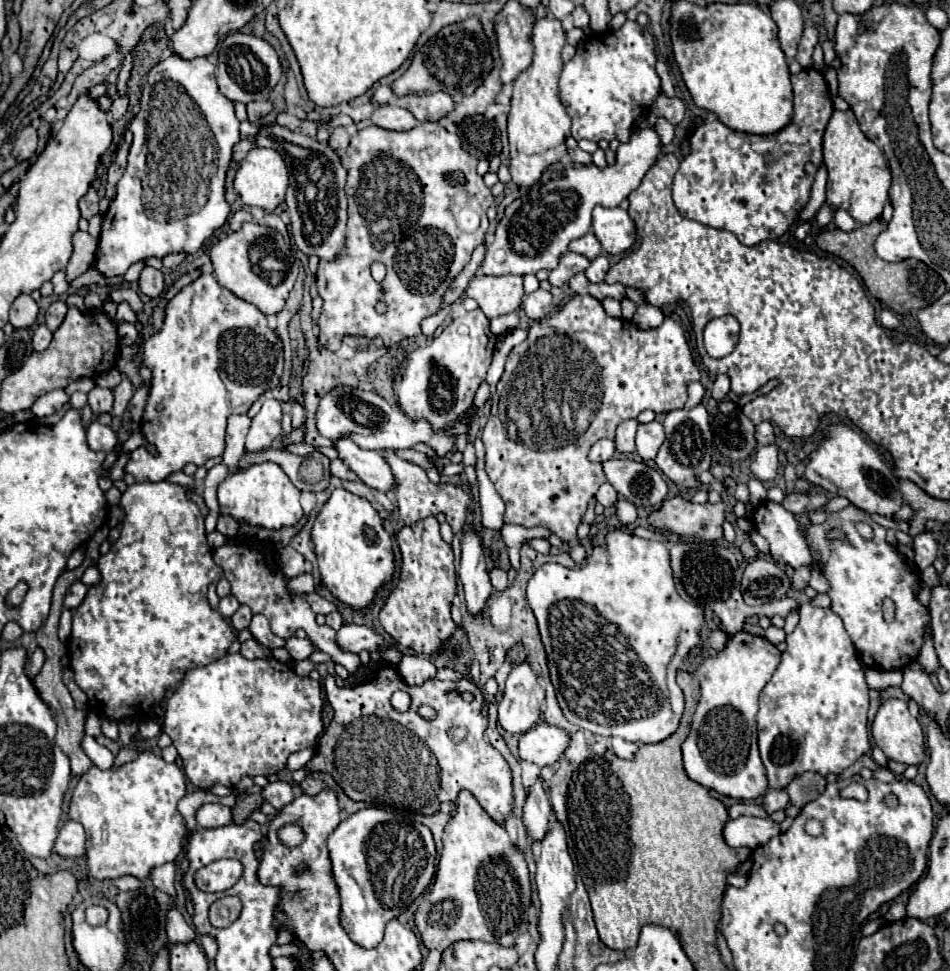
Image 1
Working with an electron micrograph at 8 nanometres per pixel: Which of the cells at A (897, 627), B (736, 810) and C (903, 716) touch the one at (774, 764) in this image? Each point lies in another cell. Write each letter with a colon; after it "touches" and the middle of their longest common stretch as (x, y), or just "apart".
A: touches (846, 633)
B: apart
C: touches (869, 733)

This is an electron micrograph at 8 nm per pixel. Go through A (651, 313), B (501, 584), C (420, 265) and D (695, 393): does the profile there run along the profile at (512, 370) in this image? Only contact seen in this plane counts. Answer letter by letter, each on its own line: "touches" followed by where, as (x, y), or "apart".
A: touches (649, 327)
B: apart
C: apart
D: touches (687, 390)

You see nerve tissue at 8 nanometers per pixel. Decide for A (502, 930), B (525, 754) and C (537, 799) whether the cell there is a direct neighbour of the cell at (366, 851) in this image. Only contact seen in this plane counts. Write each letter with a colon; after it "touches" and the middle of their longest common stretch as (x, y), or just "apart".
A: touches (430, 883)
B: apart
C: apart

